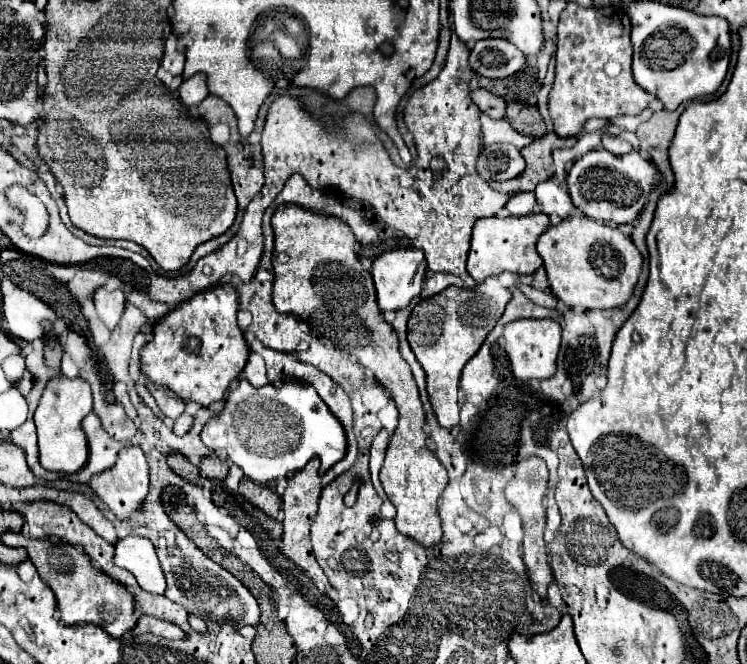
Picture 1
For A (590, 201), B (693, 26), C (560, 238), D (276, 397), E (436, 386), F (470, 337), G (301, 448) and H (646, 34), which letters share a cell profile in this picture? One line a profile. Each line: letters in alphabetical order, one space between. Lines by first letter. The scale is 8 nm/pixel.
A
B H
C
D G
E F

